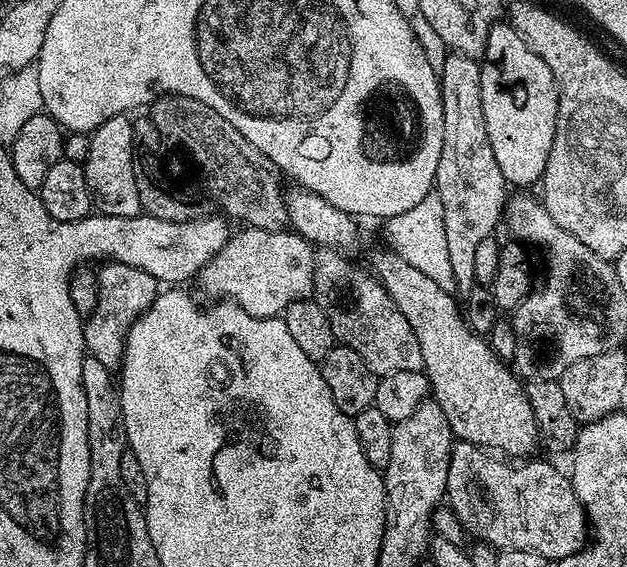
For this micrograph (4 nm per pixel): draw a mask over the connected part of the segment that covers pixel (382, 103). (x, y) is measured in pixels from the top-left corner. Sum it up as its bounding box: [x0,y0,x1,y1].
[358,80,426,164]

